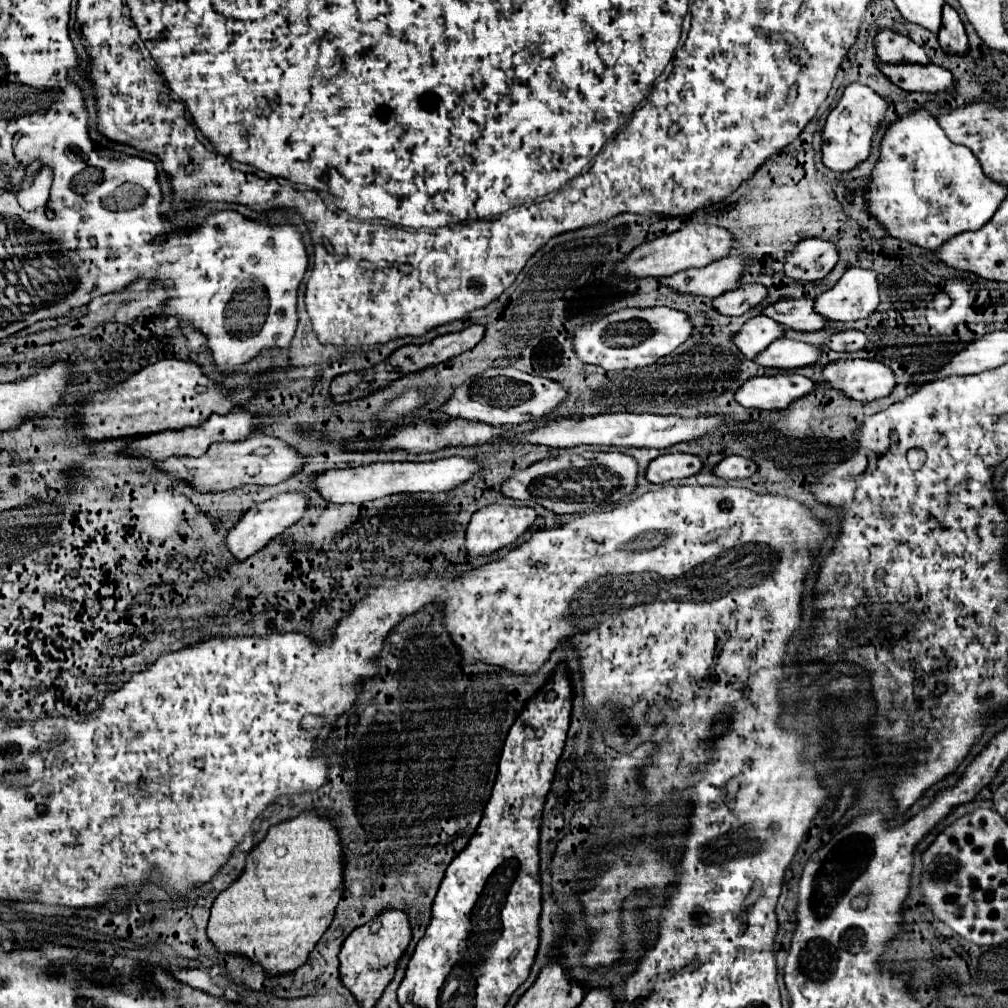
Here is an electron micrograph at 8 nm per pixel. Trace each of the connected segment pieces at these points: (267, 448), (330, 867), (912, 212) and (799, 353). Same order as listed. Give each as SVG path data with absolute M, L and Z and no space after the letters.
M255 434L249 440L243 442L215 442L209 446L209 450L199 456L181 456L181 458L169 458L165 462L157 462L157 466L191 486L199 490L231 490L241 484L279 484L293 476L297 470L301 470L307 464L307 456L301 454L297 448L291 448L291 444L285 444L281 438Z
M301 812L293 820L283 820L281 824L271 826L265 838L251 852L247 852L245 868L239 878L231 882L227 890L219 892L213 902L207 934L219 950L245 954L271 974L293 972L293 968L305 964L307 954L329 928L341 896L343 856L339 830L331 818L325 818L319 812Z
M917 110L899 118L881 140L881 158L867 190L869 214L885 224L893 238L939 250L949 238L979 230L1005 200L1007 186L983 176L975 154L951 142L937 120Z
M781 338L773 342L765 352L761 352L761 356L757 356L755 362L769 368L803 368L815 364L819 358L821 348L807 342Z

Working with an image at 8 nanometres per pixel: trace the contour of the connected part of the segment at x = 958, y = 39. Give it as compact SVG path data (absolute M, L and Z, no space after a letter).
M947 4L943 6L943 22L941 22L941 30L939 30L939 44L941 44L943 52L949 52L949 54L965 54L969 50L963 22L961 22L959 14Z

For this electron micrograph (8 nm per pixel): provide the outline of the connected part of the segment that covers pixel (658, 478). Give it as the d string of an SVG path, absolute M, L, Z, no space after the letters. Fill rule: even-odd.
M661 454L647 468L647 480L667 484L675 478L687 478L703 470L703 460L695 454Z

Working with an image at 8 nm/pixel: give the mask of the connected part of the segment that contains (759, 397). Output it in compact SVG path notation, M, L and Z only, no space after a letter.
M777 374L747 380L735 394L735 400L745 408L783 410L793 400L815 390L815 382L799 374Z

